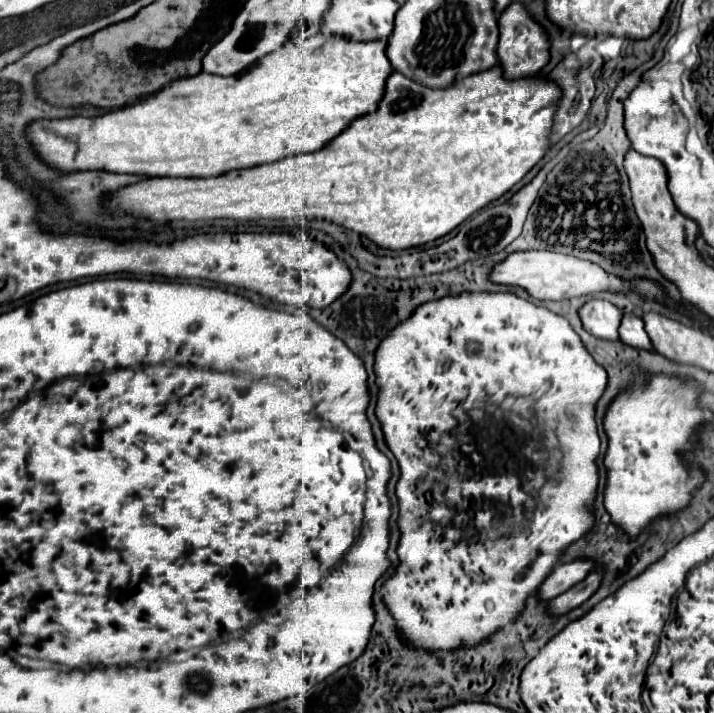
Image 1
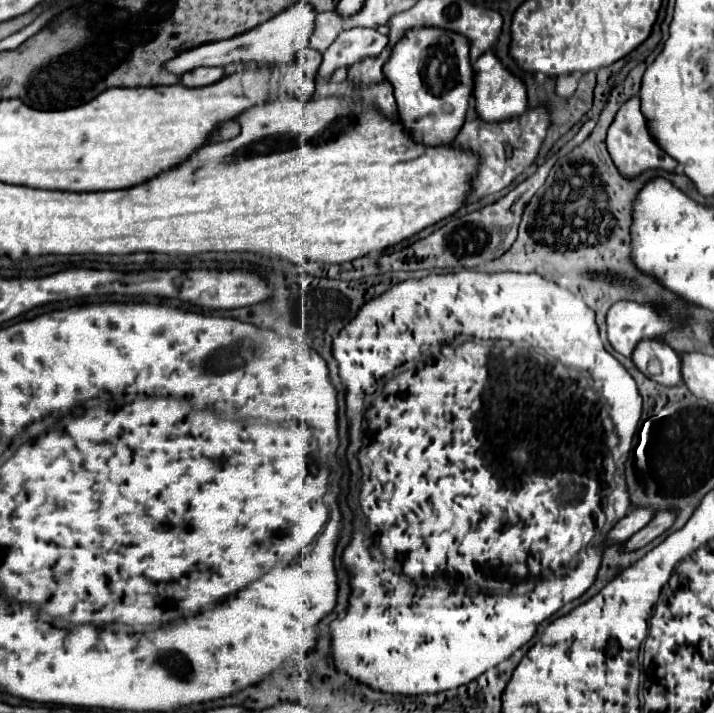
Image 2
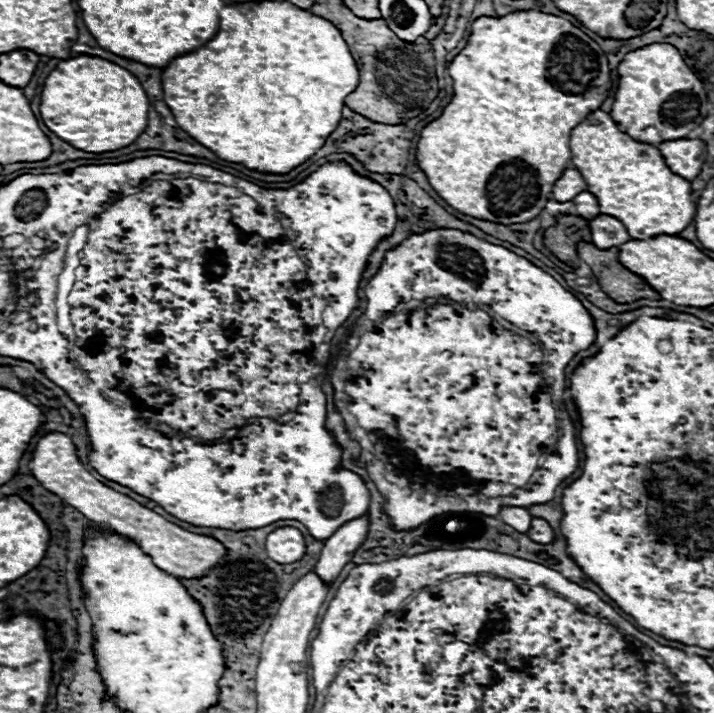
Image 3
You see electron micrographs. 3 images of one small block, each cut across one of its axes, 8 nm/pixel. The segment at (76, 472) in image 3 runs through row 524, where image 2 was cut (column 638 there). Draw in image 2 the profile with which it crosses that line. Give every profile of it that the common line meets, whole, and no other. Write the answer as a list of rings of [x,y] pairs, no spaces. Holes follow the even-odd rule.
[[[634,96],[630,98],[616,114],[616,120],[612,122],[610,130],[608,130],[608,138],[606,138],[606,144],[608,144],[608,152],[618,168],[618,172],[622,176],[628,176],[628,178],[636,178],[640,176],[644,170],[666,170],[666,172],[676,172],[676,166],[678,162],[672,160],[666,152],[662,152],[654,140],[650,138],[648,134],[648,128],[646,128],[646,118],[642,116],[640,112],[640,98]]]

